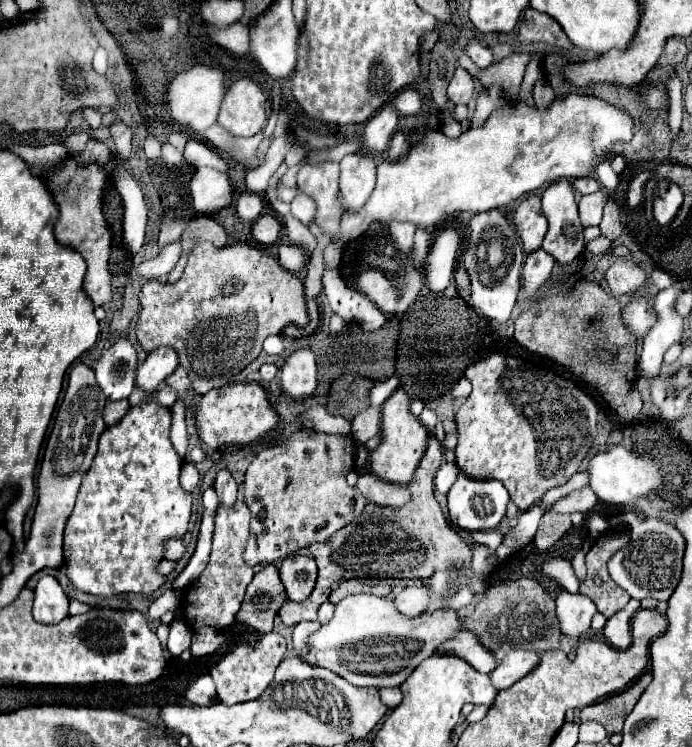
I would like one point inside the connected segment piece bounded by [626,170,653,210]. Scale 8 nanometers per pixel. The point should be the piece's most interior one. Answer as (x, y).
(635, 194)

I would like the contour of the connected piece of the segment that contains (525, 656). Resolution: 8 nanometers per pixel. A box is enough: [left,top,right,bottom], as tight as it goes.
[489,650,537,690]

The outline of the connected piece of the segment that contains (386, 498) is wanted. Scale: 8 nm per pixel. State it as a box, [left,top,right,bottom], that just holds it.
[357,474,409,508]

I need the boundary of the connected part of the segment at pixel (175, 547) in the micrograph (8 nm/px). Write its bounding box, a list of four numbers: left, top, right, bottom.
[163,538,185,560]

